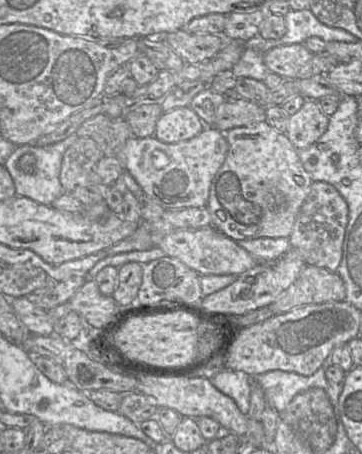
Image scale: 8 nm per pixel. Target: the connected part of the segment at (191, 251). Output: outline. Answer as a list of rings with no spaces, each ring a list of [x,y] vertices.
[[[215,227],[176,230],[164,236],[157,245],[169,257],[176,258],[201,275],[240,275],[260,261]]]

